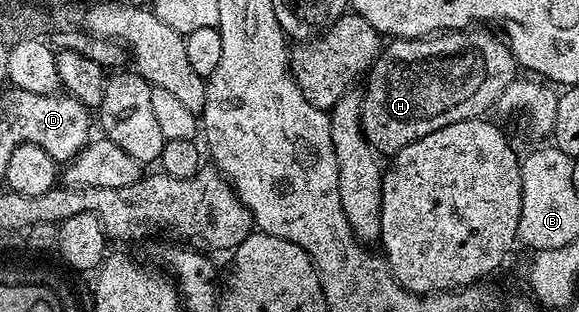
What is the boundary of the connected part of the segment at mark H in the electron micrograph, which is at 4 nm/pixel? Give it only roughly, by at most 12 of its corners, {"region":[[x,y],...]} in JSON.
{"region":[[490,30],[395,38],[362,129],[393,156],[497,107],[520,67]]}

